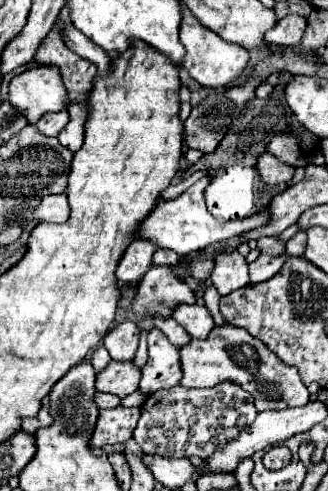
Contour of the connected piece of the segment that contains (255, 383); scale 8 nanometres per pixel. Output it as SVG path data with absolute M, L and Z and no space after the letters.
M222 325L214 327L206 339L190 339L180 347L182 361L182 387L214 387L222 381L234 381L256 393L256 405L260 411L302 407L310 401L310 393L302 383L298 369L284 365L260 339L252 337L246 329Z

